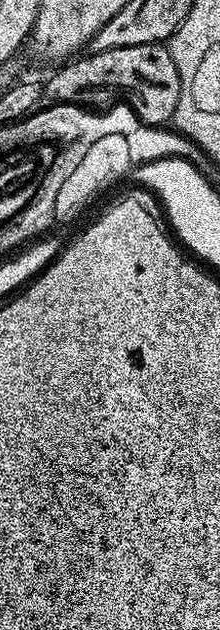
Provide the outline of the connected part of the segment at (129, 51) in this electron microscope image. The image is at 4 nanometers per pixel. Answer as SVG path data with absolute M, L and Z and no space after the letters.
M167 44L124 46L89 52L88 57L84 56L61 64L57 68L61 69L46 81L46 93L49 98L53 97L53 102L85 107L108 107L113 103L123 103L150 126L164 127L172 121L178 107L180 76Z

